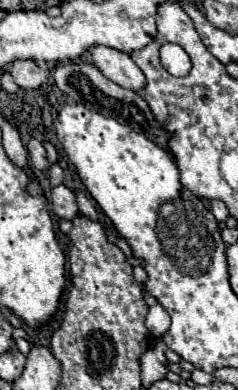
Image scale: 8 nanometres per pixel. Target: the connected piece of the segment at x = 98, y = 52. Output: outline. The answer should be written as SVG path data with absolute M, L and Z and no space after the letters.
M92 46L90 54L92 54L94 66L106 78L116 82L118 86L134 90L134 92L144 88L146 78L144 78L142 70L132 62L132 58L128 54L118 52L114 48L108 48L108 46Z

